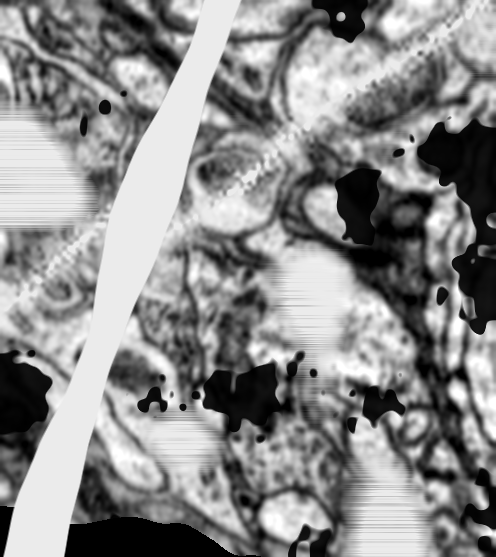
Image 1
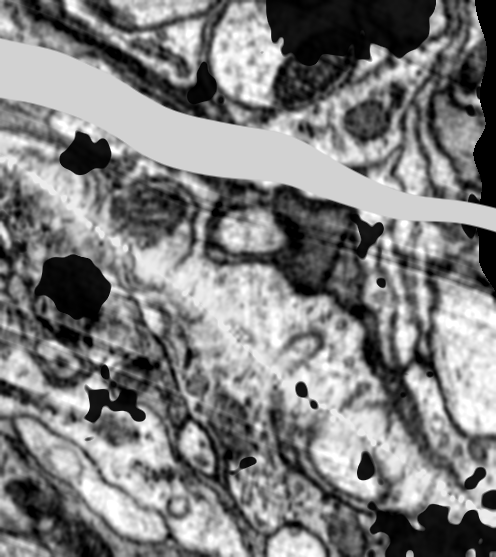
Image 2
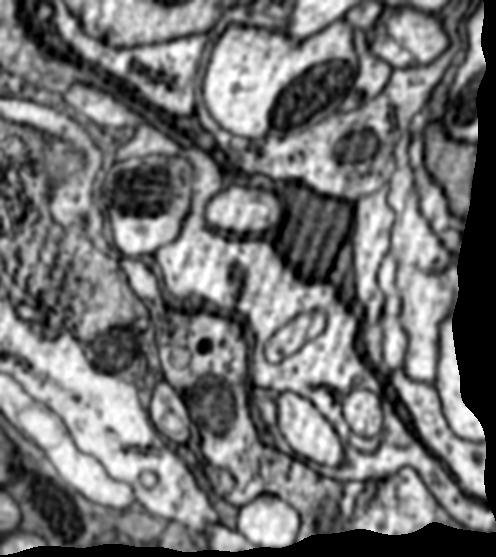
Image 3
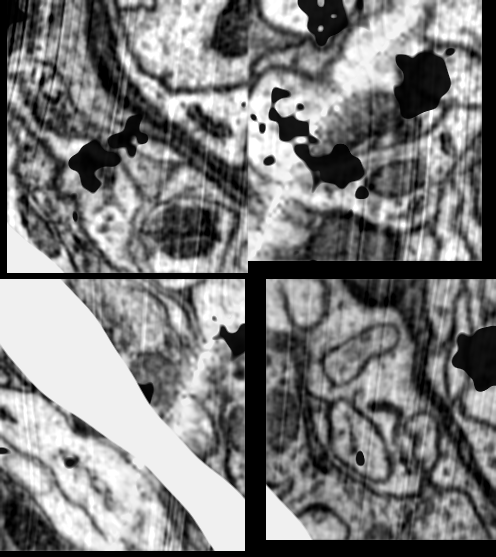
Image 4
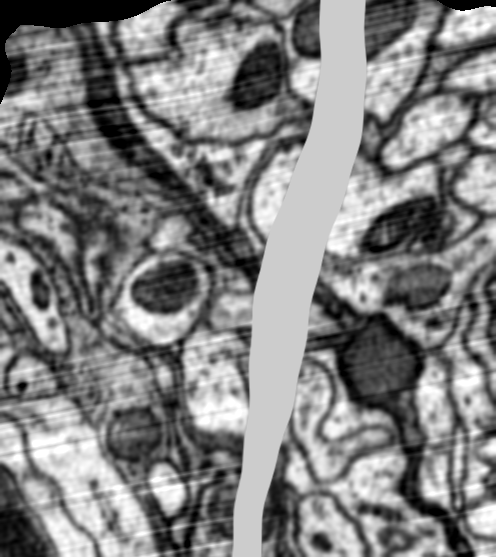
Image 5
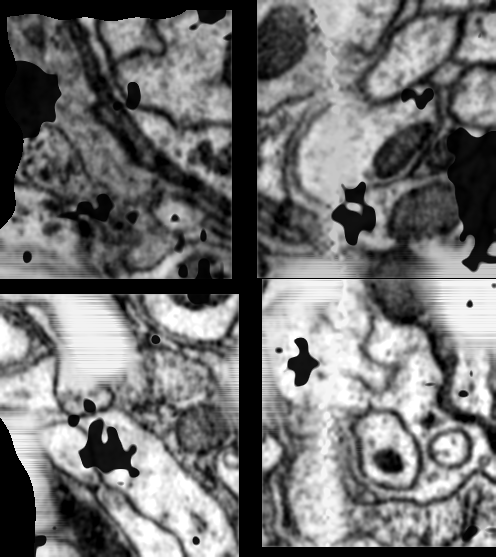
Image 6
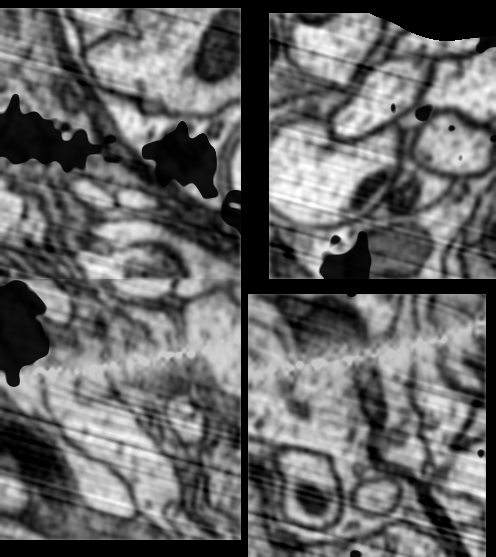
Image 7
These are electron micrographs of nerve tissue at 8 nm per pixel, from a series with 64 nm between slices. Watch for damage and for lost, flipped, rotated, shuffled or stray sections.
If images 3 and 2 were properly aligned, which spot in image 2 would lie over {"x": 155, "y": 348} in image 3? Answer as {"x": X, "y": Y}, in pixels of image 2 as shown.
{"x": 173, "y": 378}

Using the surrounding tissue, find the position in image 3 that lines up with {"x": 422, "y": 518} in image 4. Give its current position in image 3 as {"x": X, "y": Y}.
{"x": 371, "y": 493}

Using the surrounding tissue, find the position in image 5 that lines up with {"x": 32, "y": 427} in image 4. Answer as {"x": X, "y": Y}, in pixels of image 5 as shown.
{"x": 65, "y": 442}

